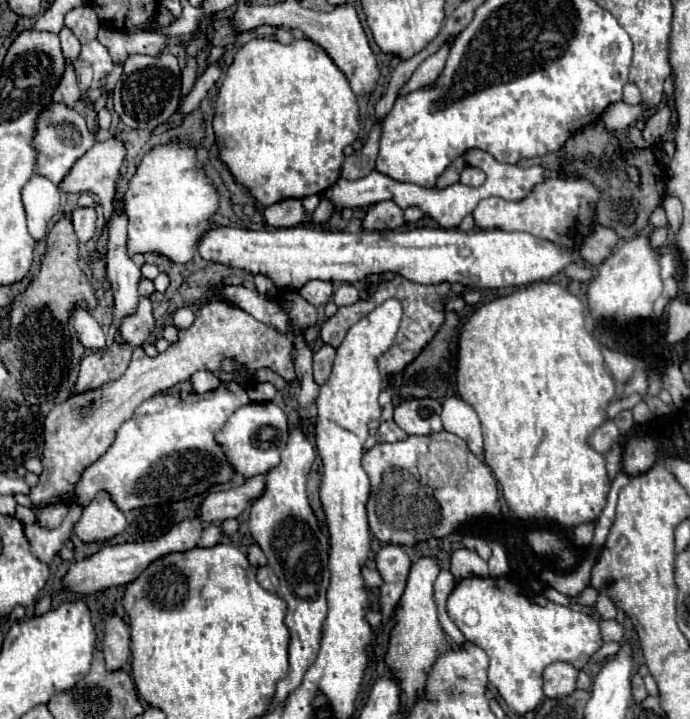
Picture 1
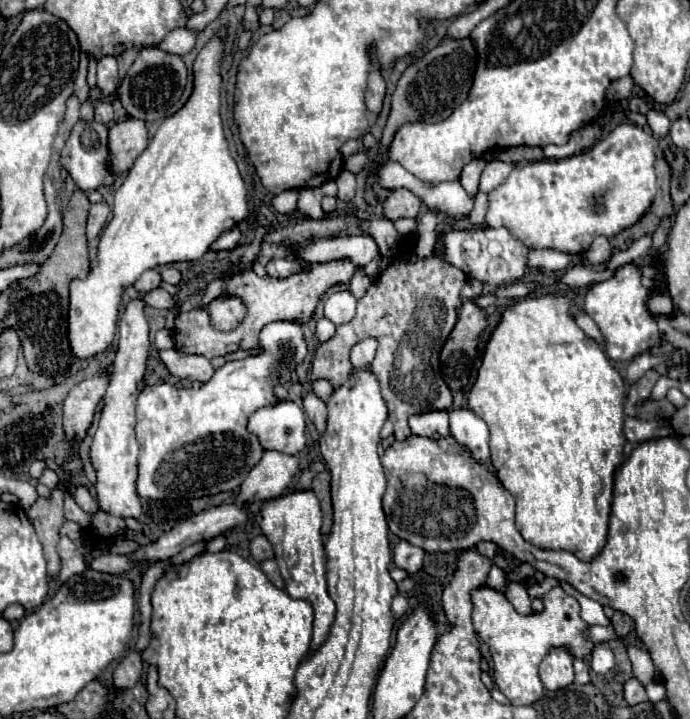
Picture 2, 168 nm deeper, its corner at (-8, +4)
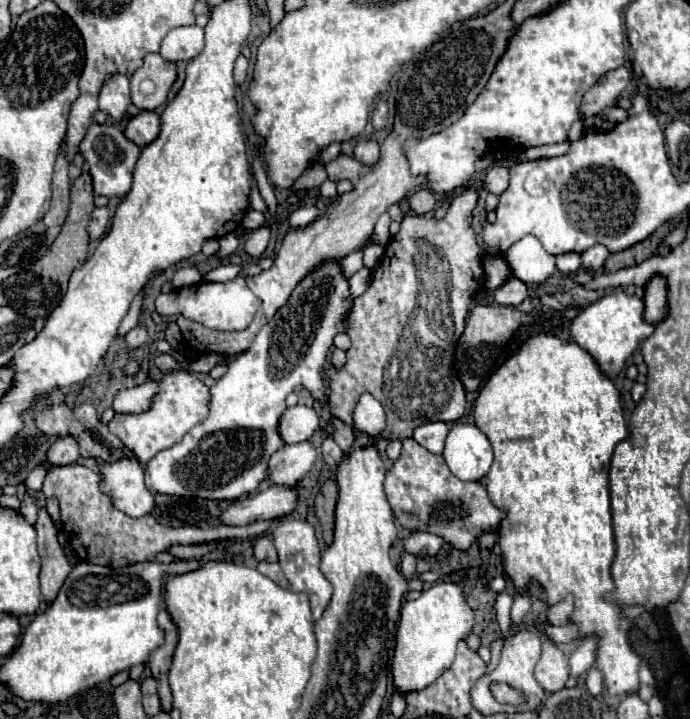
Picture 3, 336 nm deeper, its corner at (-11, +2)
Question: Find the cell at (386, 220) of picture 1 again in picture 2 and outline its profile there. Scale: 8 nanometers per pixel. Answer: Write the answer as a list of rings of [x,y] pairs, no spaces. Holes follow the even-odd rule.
[[[393,190],[387,200],[383,202],[383,216],[391,222],[399,218],[417,218],[421,212],[419,198],[409,190]]]

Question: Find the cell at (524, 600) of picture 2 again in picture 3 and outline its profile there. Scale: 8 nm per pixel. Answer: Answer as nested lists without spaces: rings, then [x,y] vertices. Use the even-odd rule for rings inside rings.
[[[552,640],[542,642],[542,658],[536,664],[534,678],[548,694],[562,690],[568,680],[568,656]]]

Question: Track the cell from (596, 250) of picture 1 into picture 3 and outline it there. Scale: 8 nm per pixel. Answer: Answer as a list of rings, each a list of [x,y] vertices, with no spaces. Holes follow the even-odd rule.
[[[596,244],[596,246],[592,246],[592,248],[588,248],[586,252],[580,254],[582,268],[588,270],[588,272],[600,272],[604,268],[604,262],[606,262],[608,256],[610,256],[608,248],[602,246],[602,244]]]

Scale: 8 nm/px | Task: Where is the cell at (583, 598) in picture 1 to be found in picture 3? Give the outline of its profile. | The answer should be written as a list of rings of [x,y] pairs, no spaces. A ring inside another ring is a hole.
[[[517,594],[510,610],[510,619],[516,627],[522,622],[523,614],[526,614],[533,604],[533,598],[529,594]]]

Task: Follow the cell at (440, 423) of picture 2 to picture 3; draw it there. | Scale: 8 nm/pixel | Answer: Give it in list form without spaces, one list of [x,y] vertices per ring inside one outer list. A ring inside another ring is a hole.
[[[428,422],[414,430],[414,440],[432,454],[442,454],[446,436],[448,436],[448,426],[444,422]]]

